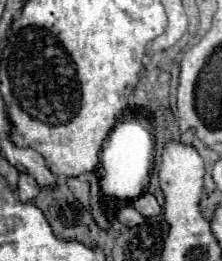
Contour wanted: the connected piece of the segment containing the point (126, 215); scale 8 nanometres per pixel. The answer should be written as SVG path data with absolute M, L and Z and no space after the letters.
M126 205L126 207L122 207L118 211L118 221L122 225L126 225L126 227L138 227L138 225L144 223L144 217L136 209L132 209L130 205Z

